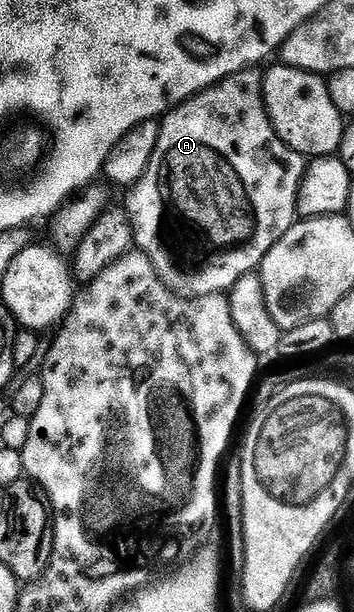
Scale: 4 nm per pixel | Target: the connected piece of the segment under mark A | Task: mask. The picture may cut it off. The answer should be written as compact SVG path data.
M249 69L239 75L223 79L215 87L200 93L198 98L174 107L163 116L157 147L150 157L148 168L135 186L131 188L126 210L132 222L132 238L141 251L150 251L149 261L159 273L160 279L173 295L183 296L191 288L188 279L174 273L174 267L158 249L154 241L152 221L162 217L162 199L160 193L166 193L162 185L164 169L178 167L180 183L192 183L192 193L202 195L200 201L192 203L246 203L250 197L256 203L260 217L260 235L262 243L256 241L225 262L224 269L214 269L211 274L199 274L194 286L197 296L209 292L216 297L216 288L224 290L224 284L234 286L246 275L246 269L255 272L263 263L266 253L298 222L300 206L300 184L304 181L306 170L305 156L289 147L268 116L264 104L264 88L261 76Z

